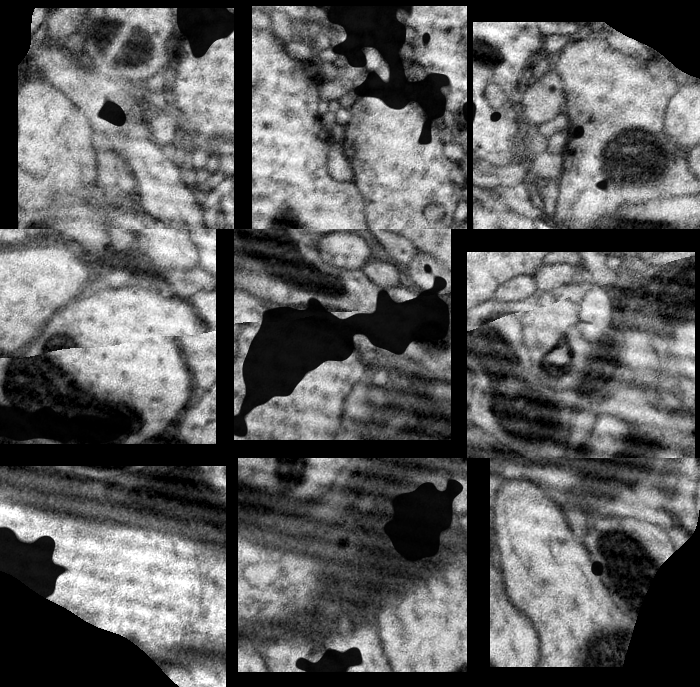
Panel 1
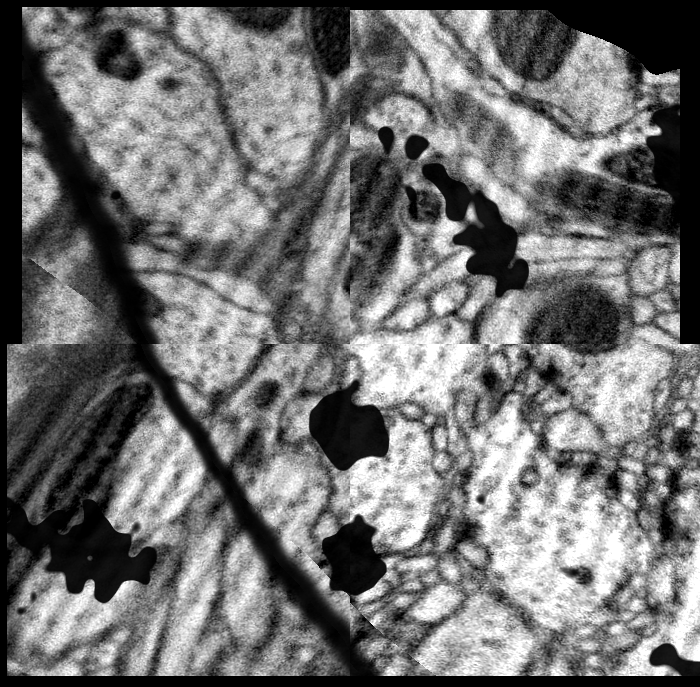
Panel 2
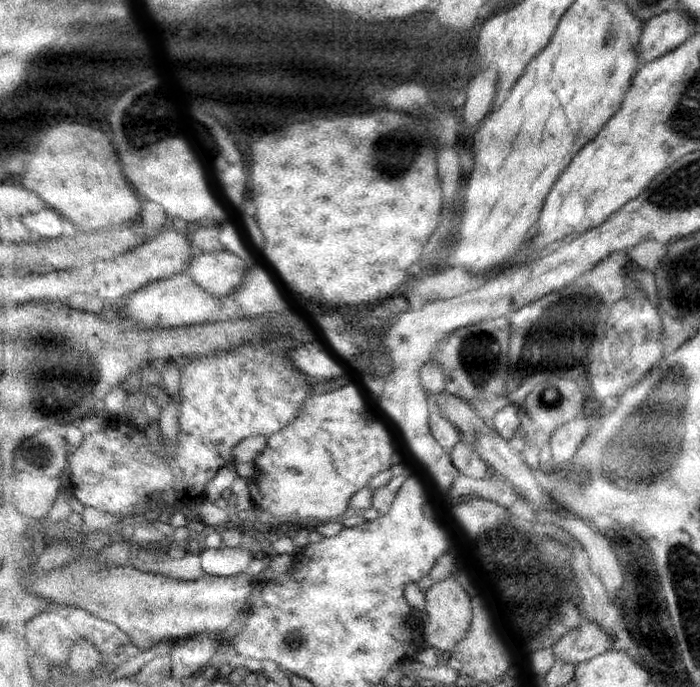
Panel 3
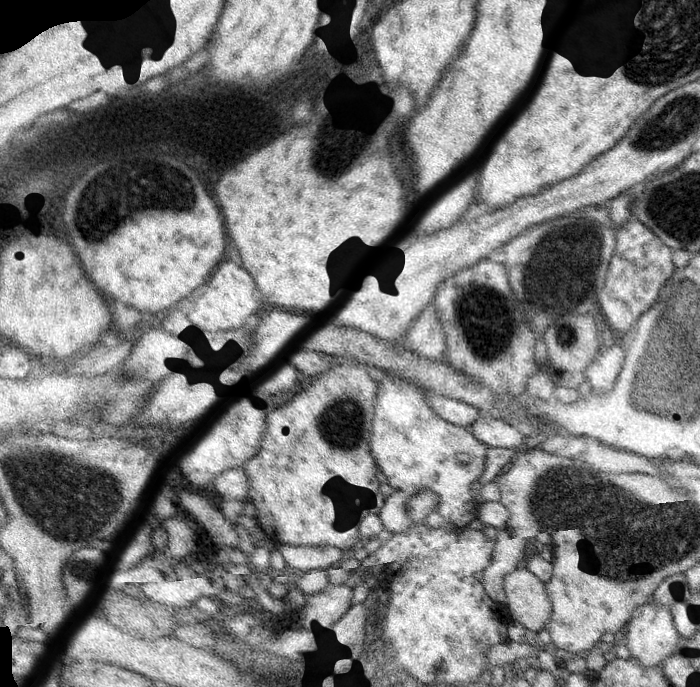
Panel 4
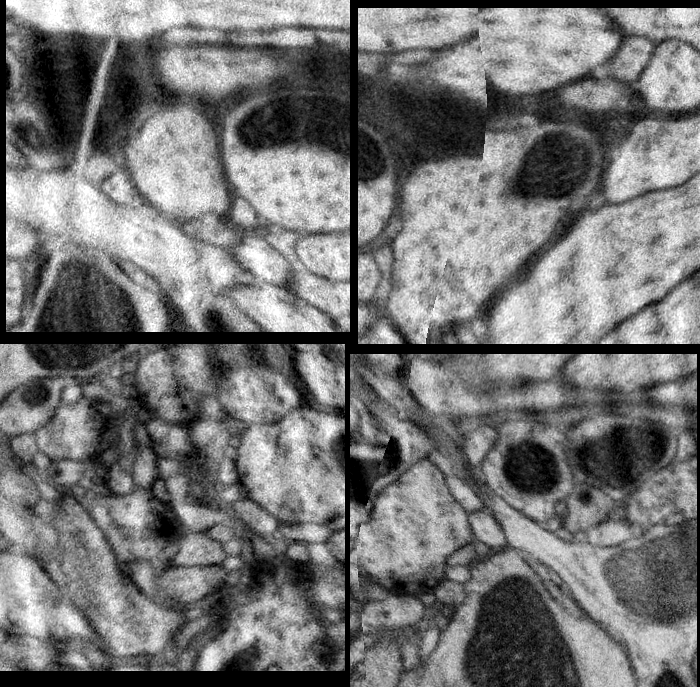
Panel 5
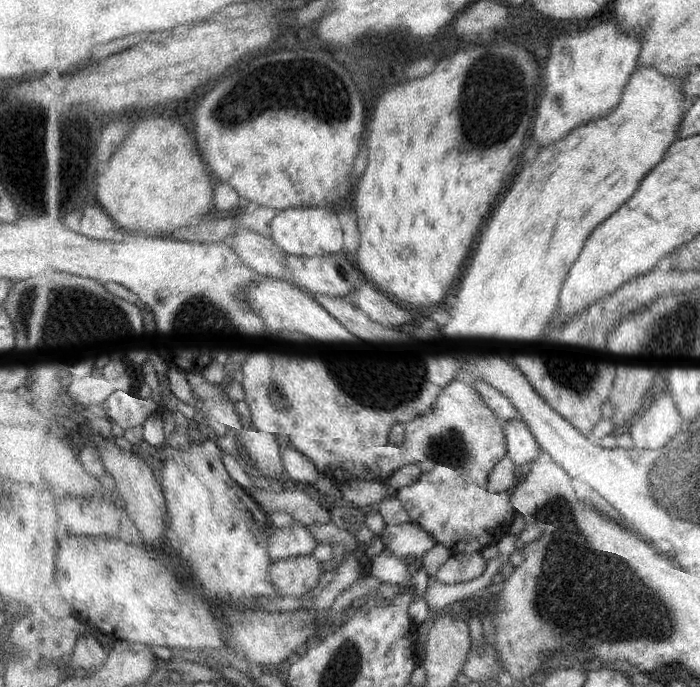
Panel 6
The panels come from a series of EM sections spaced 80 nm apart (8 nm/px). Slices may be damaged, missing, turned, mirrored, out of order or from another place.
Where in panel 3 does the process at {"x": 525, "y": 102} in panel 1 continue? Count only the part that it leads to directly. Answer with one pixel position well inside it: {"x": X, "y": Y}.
{"x": 449, "y": 606}

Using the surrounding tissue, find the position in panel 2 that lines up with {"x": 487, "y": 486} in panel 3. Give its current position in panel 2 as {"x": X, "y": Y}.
{"x": 477, "y": 290}

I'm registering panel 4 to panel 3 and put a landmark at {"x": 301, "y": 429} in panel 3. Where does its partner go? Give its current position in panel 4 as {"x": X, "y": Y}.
{"x": 280, "y": 447}

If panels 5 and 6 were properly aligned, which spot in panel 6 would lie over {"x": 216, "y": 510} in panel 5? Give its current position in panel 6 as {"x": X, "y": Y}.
{"x": 279, "y": 488}

